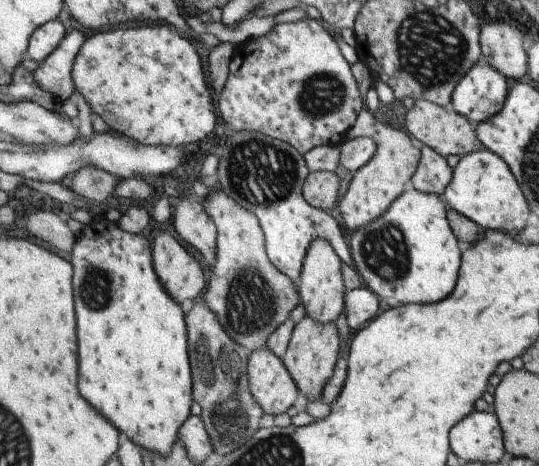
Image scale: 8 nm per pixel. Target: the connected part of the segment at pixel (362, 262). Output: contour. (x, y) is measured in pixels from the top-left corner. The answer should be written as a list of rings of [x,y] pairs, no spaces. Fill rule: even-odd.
[[[416,189],[409,190],[401,194],[401,200],[397,200],[397,204],[393,204],[393,208],[389,208],[389,212],[381,216],[381,220],[375,220],[351,234],[352,256],[364,285],[383,301],[385,298],[391,298],[399,304],[427,304],[443,300],[455,284],[463,248],[449,229],[448,221],[445,219],[446,210],[441,196],[435,193],[421,193]]]

